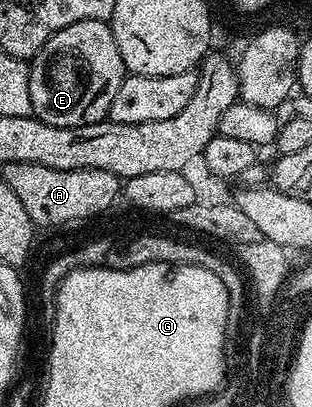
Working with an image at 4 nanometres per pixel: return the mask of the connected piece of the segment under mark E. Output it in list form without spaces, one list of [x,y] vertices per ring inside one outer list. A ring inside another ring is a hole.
[[[81,20],[77,24],[69,24],[69,28],[61,28],[61,32],[54,34],[30,59],[27,75],[31,114],[54,126],[84,126],[104,121],[110,115],[117,88],[121,88],[128,74],[127,65],[121,60],[121,52],[117,48],[117,40],[107,22]]]

